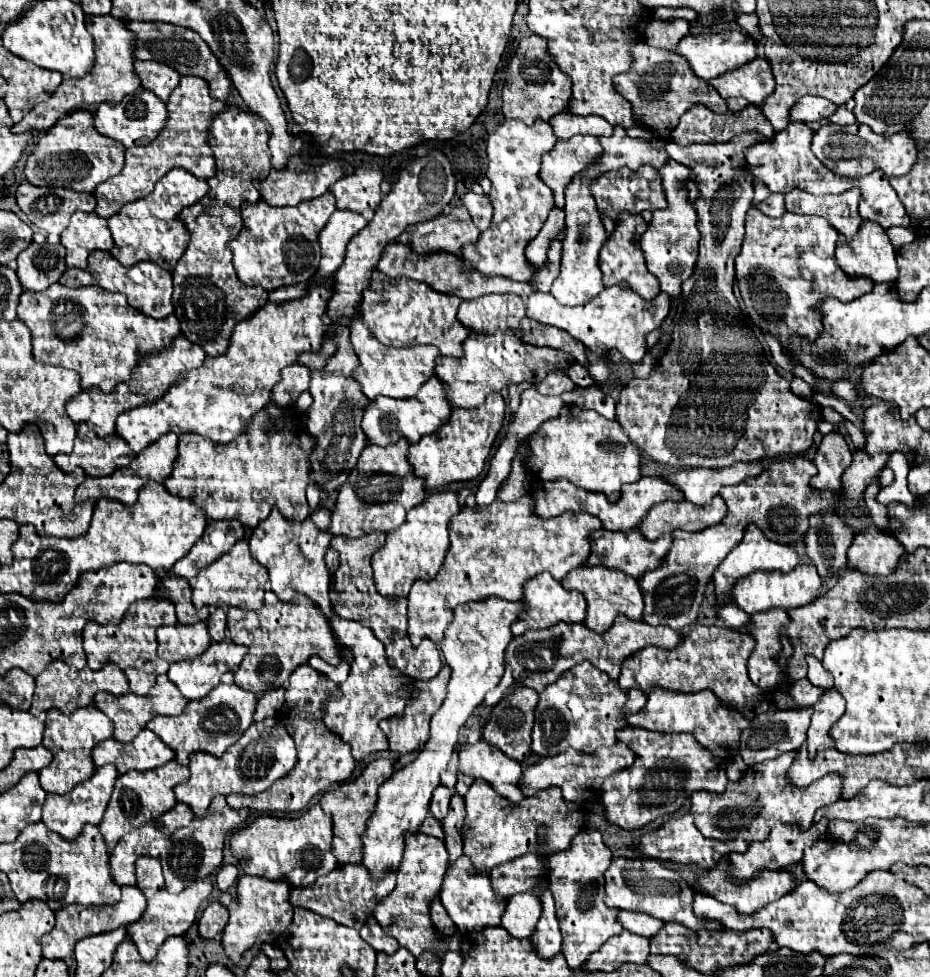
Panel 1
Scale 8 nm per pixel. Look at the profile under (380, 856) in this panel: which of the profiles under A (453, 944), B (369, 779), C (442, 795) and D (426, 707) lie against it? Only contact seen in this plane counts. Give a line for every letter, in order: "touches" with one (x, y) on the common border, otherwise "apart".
A: touches (404, 846)
B: touches (372, 815)
C: touches (431, 797)
D: touches (440, 706)

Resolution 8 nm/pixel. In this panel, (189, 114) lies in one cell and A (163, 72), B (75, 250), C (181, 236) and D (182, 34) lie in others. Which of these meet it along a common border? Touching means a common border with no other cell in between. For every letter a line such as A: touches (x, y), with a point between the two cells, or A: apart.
A: touches (173, 89)
B: touches (101, 216)
C: touches (157, 183)
D: touches (207, 84)

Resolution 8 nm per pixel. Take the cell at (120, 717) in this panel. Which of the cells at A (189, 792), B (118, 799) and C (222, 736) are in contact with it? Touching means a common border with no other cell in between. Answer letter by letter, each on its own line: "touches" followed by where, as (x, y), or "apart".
A: apart
B: apart
C: touches (168, 715)

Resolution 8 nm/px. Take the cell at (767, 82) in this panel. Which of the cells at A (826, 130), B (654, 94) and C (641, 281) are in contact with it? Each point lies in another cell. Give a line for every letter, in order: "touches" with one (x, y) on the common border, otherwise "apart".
A: apart
B: touches (716, 90)
C: apart

